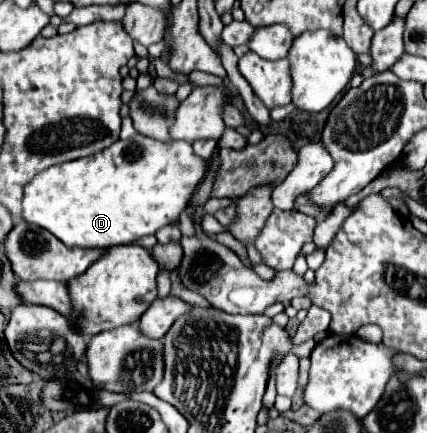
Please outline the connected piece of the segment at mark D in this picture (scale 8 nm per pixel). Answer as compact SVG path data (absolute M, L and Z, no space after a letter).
M136 133L100 153L60 163L34 177L24 187L24 221L40 225L68 247L128 245L160 227L174 223L206 173L206 161L196 157L192 143L160 143Z

